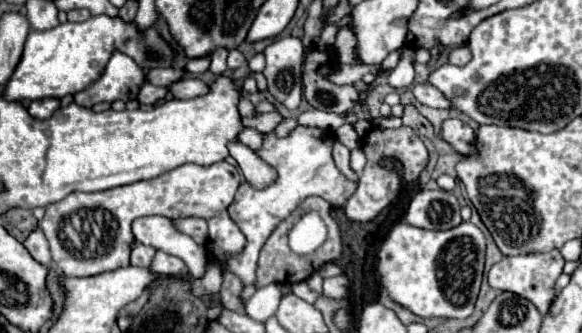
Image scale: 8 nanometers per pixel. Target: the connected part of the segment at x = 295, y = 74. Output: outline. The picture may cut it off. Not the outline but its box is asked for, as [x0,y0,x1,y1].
[264,38,304,110]

